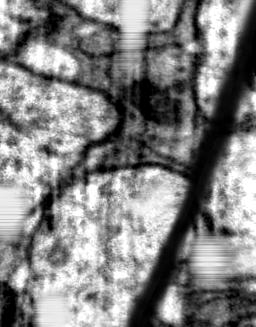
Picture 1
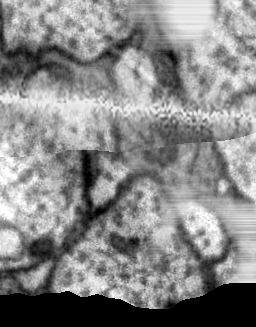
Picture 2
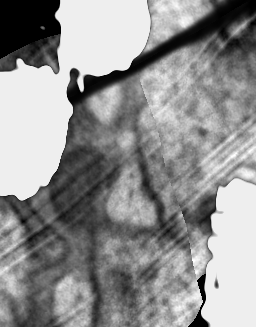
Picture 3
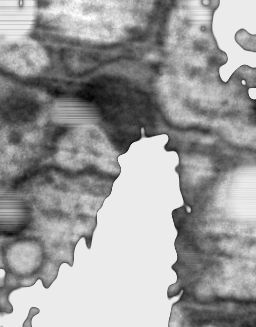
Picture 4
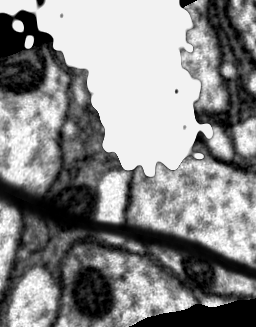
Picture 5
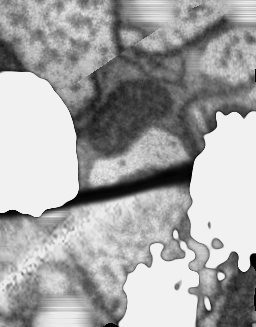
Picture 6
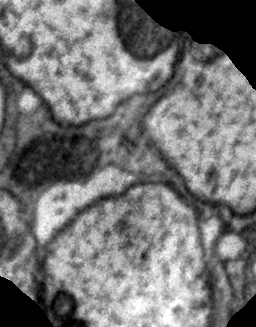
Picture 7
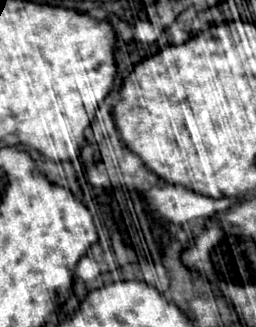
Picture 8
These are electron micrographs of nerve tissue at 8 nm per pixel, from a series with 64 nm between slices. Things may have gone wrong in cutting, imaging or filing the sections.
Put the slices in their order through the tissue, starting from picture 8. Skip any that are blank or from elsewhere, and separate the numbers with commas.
8, 7, 6, 5, 4, 3, 2, 1

